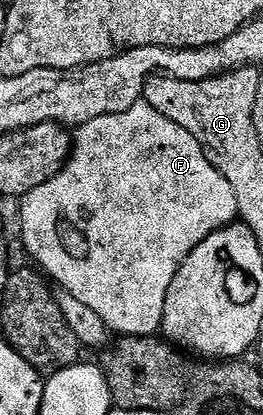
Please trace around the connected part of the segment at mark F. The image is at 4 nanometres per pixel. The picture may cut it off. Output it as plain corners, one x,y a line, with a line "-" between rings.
142,100
133,104
133,108
125,112
113,116
97,116
97,120
89,120
89,124
78,127
73,134
71,157
63,166
63,170
57,172
45,184
41,184
41,188
33,188
33,192
23,195
21,205
23,207
19,210
19,218
23,221
23,246
31,253
32,260
36,262
32,263
58,289
69,292
69,295
81,300
86,307
93,308
93,311
101,316
109,331
129,338
150,338
160,333
169,284
173,284
173,276
177,276
189,252
193,252
193,248
197,248
201,240
205,240
213,232
225,226
230,226
239,218
237,196
233,196
233,188
229,180
225,180
225,176
221,176
221,172
213,168
213,164
205,156
198,140
189,136
189,132
185,132
181,124
173,124
169,116
161,116
157,108
153,108
148,102

